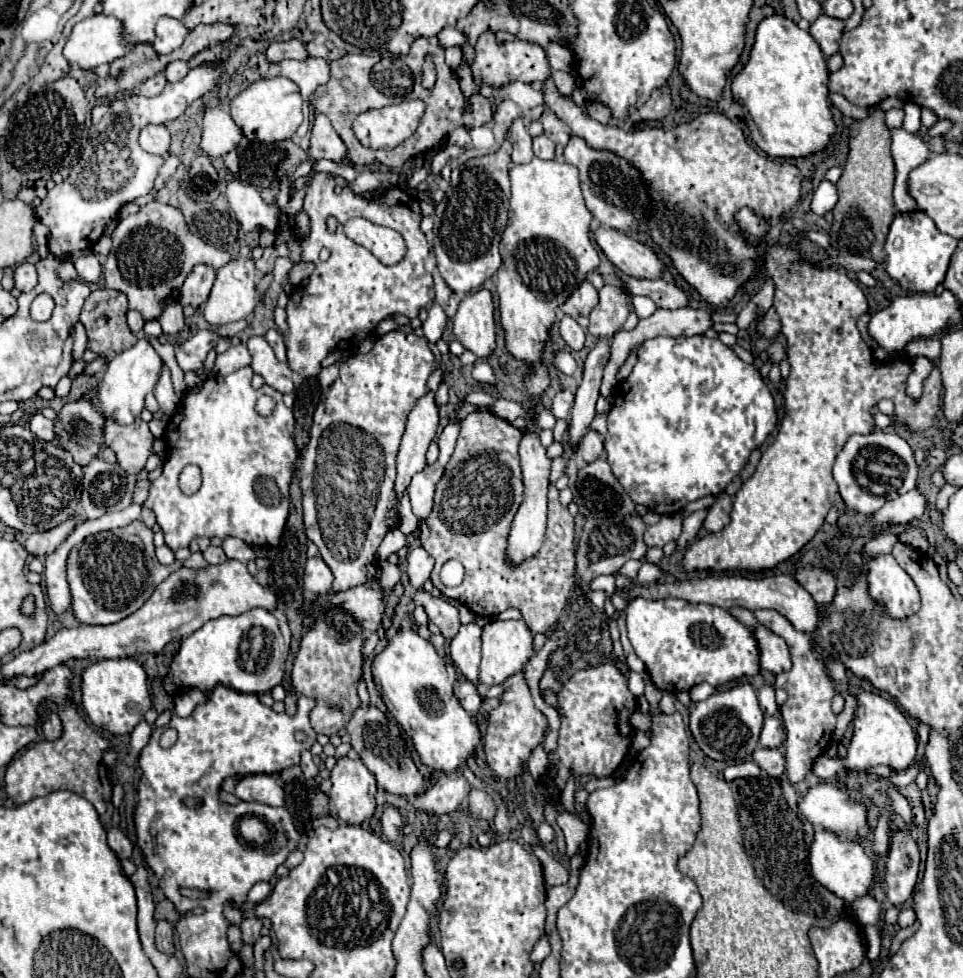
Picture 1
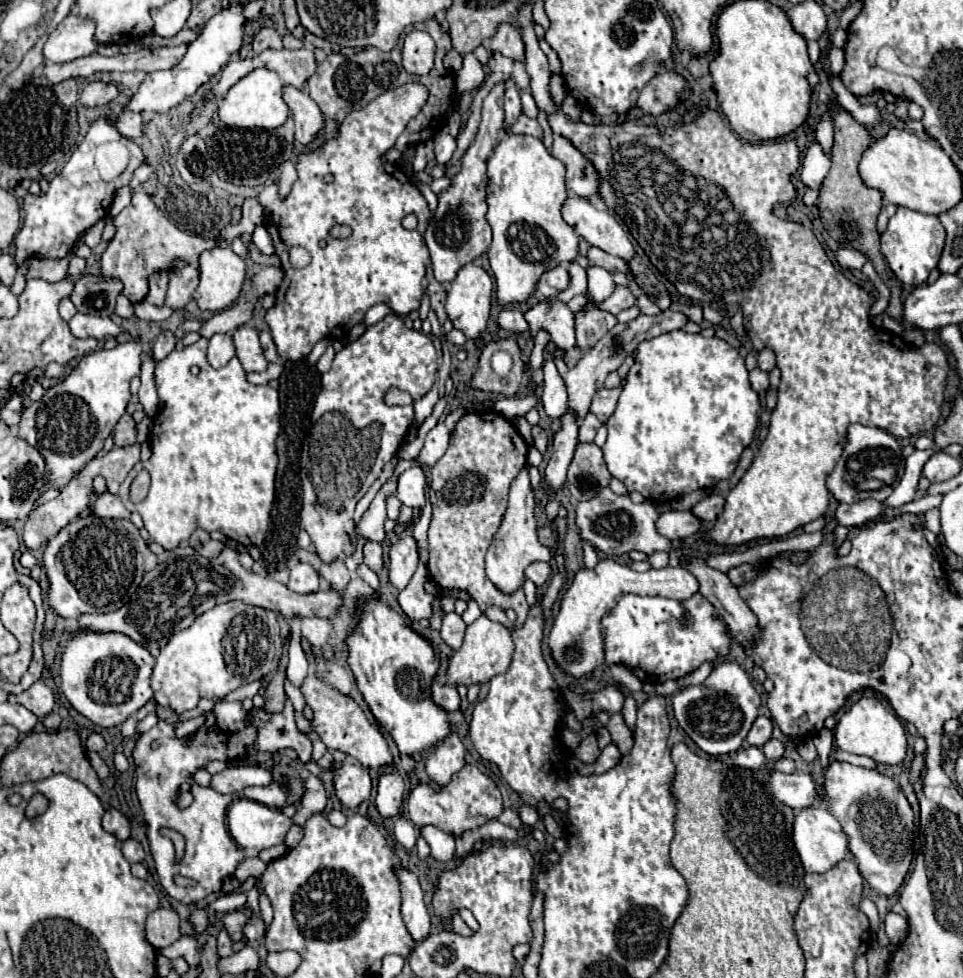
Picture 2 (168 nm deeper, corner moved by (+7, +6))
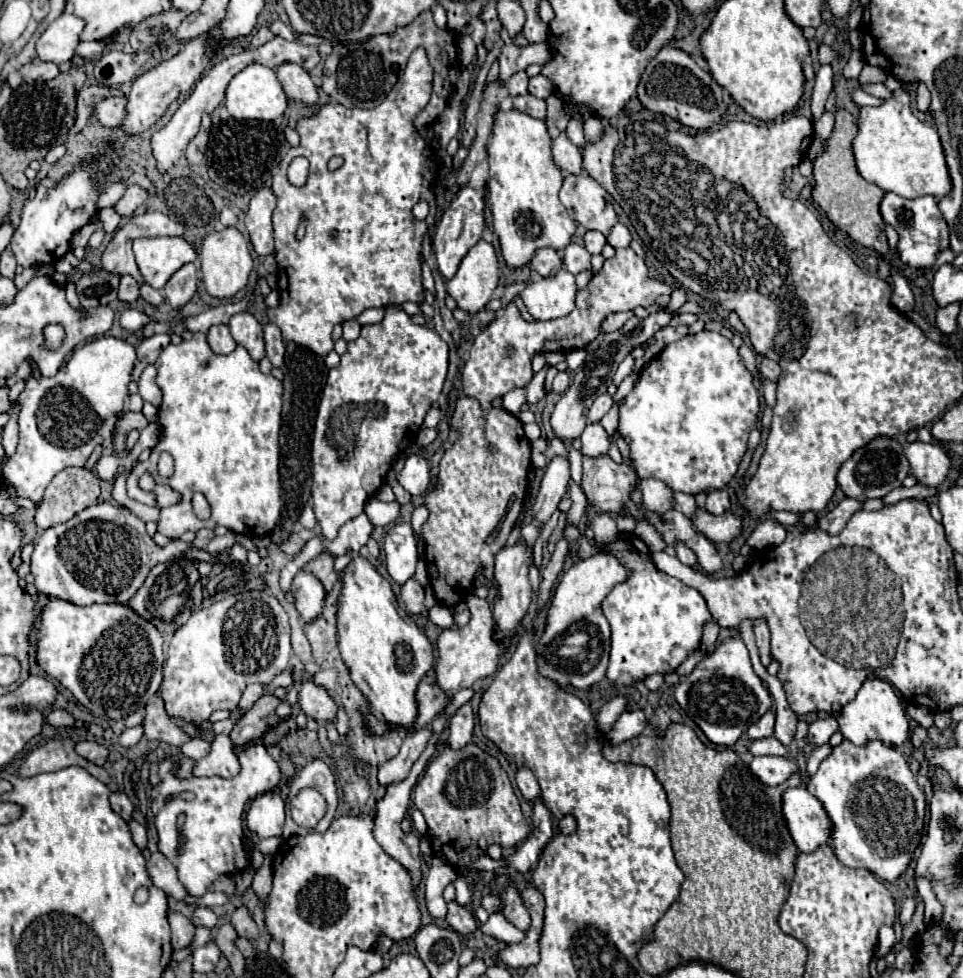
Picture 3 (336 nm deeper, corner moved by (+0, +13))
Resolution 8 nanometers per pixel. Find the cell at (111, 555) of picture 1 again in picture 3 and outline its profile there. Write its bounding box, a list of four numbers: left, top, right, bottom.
[30,503,186,605]

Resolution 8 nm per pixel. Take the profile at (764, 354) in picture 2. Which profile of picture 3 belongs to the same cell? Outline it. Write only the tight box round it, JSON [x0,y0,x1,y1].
[760,359,780,381]

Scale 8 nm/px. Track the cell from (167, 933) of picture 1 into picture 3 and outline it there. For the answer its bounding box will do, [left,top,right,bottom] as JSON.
[168,913,194,951]

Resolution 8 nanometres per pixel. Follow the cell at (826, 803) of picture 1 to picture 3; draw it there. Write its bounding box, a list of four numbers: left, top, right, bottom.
[748,755,798,787]

